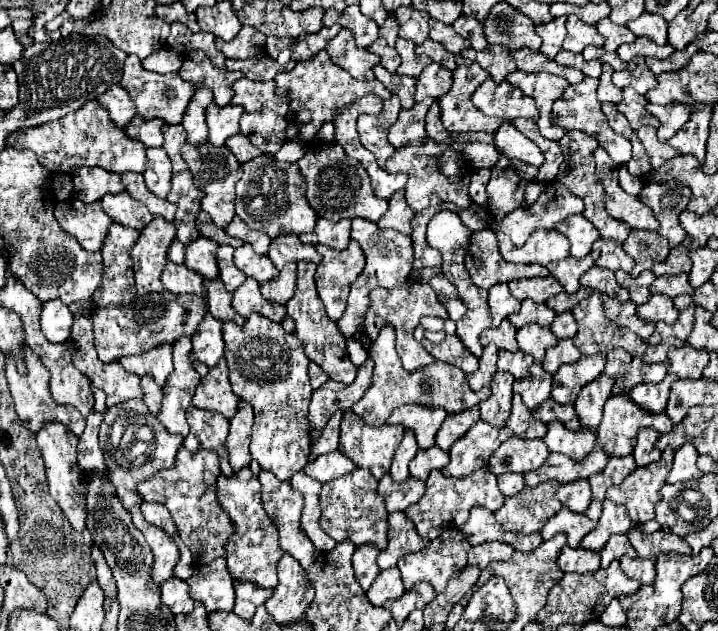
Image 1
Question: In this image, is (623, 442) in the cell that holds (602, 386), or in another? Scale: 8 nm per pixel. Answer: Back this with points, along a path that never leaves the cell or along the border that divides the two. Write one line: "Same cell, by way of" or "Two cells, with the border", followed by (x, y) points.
Two cells, with the border (595, 431), (597, 431), (597, 429), (600, 427), (603, 418), (604, 406), (606, 405), (606, 402), (611, 398), (612, 395)

